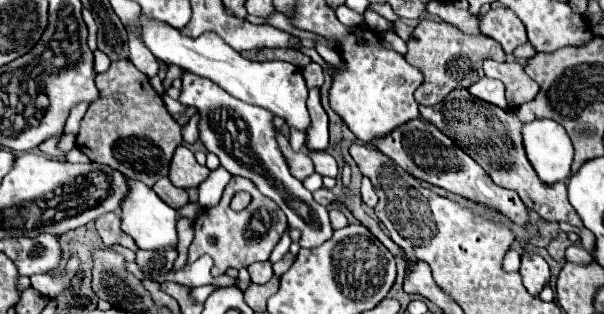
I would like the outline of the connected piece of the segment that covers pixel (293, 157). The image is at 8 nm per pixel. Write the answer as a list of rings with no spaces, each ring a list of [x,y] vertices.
[[[277,134],[277,144],[279,144],[279,148],[283,150],[283,156],[285,156],[287,164],[289,164],[291,174],[293,174],[297,180],[305,180],[307,176],[311,176],[311,174],[315,172],[311,158],[303,151],[293,152],[289,140],[287,140],[283,134]]]

